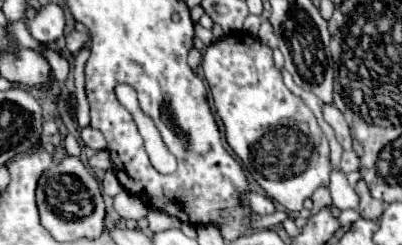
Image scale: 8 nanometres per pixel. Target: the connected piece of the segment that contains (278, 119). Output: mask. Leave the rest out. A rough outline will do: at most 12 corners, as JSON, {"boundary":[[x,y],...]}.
{"boundary":[[247,33],[201,67],[231,149],[299,213],[329,185],[311,109]]}

